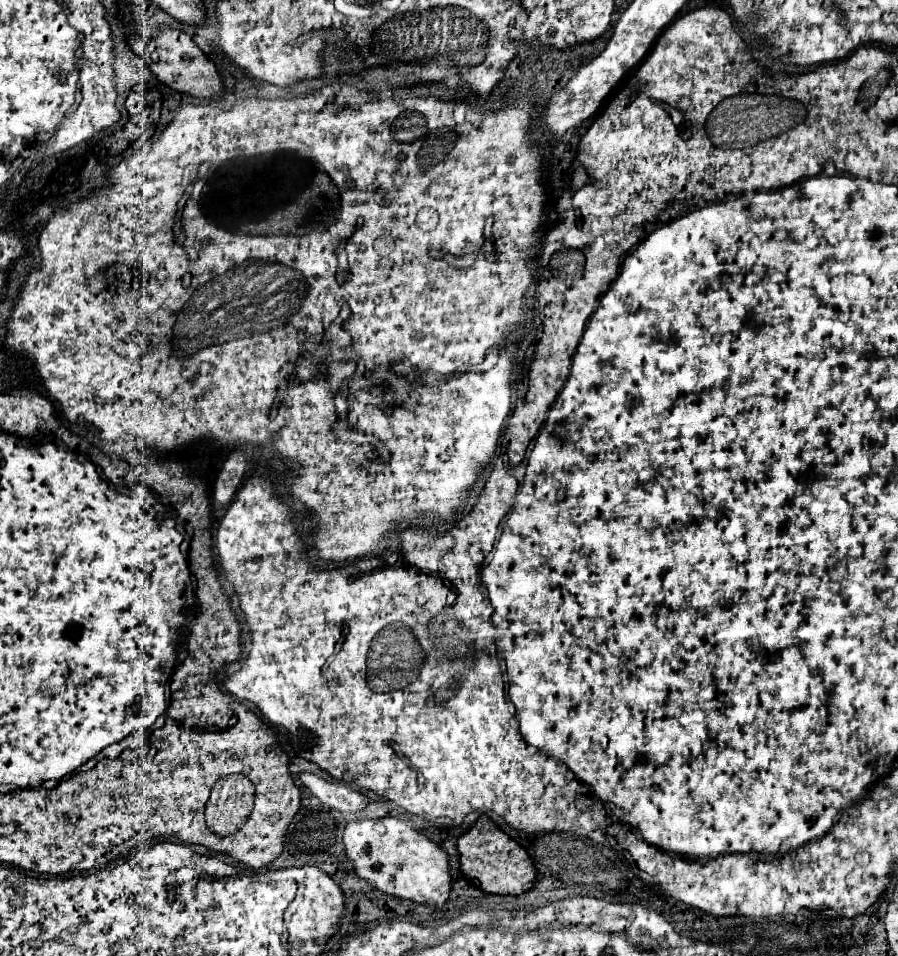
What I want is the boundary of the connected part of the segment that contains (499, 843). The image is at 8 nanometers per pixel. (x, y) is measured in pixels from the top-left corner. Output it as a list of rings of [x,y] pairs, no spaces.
[[[481,816],[477,824],[469,828],[457,840],[457,850],[461,856],[461,870],[469,880],[475,880],[487,894],[513,894],[519,896],[535,886],[537,870],[525,852],[513,838],[509,838],[493,820]]]

